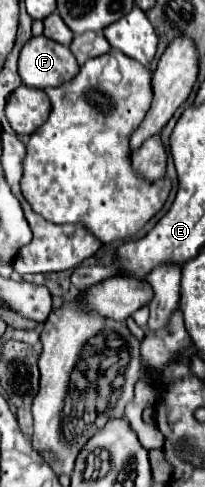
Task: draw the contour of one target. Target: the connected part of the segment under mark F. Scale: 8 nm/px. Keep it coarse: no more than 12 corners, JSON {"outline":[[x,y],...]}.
{"outline":[[31,37],[19,55],[27,87],[59,87],[79,73],[69,47]]}

